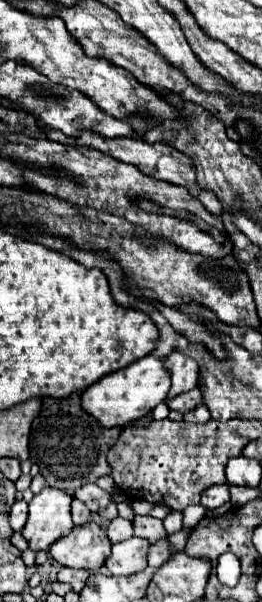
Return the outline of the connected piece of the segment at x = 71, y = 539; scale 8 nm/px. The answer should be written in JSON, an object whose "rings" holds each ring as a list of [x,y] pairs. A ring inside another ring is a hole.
{"rings":[[[87,523],[55,541],[49,553],[63,567],[97,571],[111,555],[111,541],[99,525]]]}

